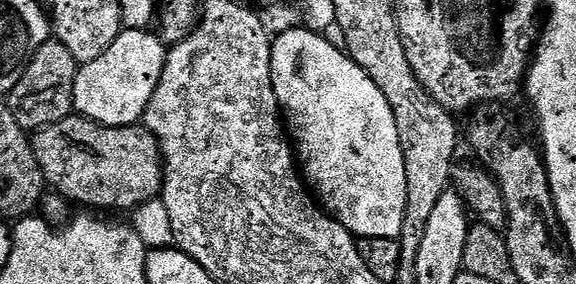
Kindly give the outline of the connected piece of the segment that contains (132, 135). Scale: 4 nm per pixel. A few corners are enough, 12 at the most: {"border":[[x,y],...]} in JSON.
{"border":[[78,113],[36,130],[44,180],[72,204],[130,213],[160,198],[146,126]]}

